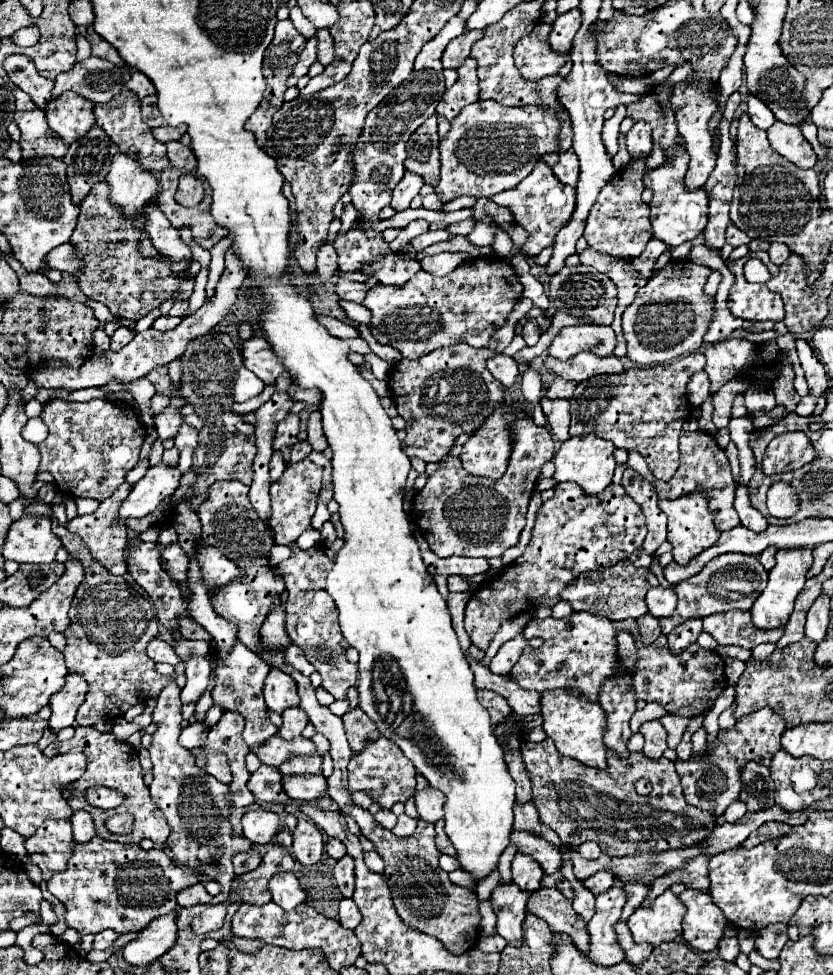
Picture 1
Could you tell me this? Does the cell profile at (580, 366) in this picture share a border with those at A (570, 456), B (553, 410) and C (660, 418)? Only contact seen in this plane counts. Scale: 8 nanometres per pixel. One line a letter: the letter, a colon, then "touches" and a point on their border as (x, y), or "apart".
A: apart
B: apart
C: touches (600, 374)

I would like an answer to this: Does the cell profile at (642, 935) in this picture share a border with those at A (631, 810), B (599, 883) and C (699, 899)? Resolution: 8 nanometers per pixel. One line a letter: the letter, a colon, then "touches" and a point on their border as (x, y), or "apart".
A: apart
B: apart
C: touches (683, 915)

